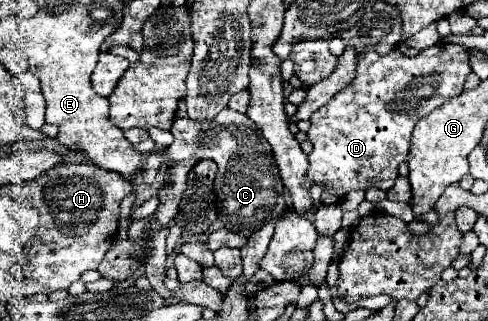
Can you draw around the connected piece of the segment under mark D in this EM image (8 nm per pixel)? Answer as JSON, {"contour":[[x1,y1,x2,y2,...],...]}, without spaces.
{"contour":[[445,43,437,47,423,49,415,57,407,57,401,51,393,49,391,53,379,57,377,53,359,53,357,57,357,75,355,79,341,89,329,103,317,109,311,115,309,141,313,143,313,153,309,155,309,177,323,185,321,203,333,205,339,203,349,191,367,191,371,187,389,191,399,177,399,165,409,155,409,137,415,123,429,115,433,109,441,107,445,101,459,97,463,93,463,83,469,77,469,51,463,45]]}

